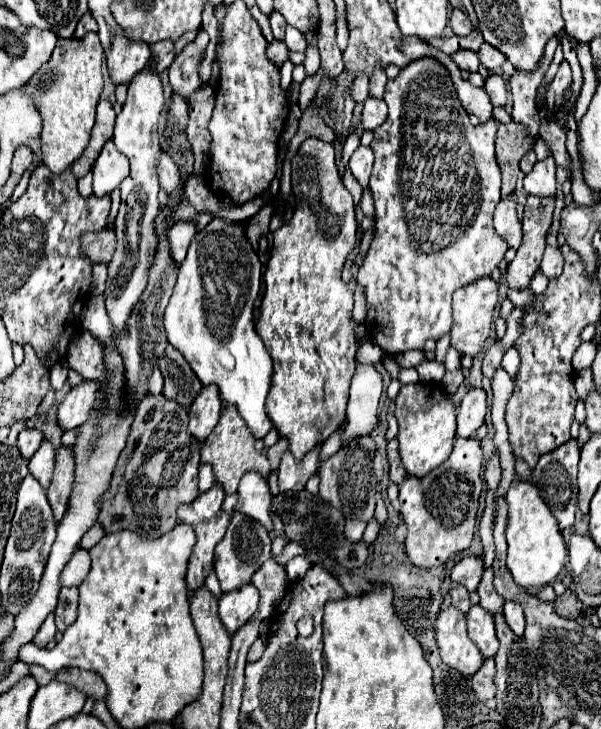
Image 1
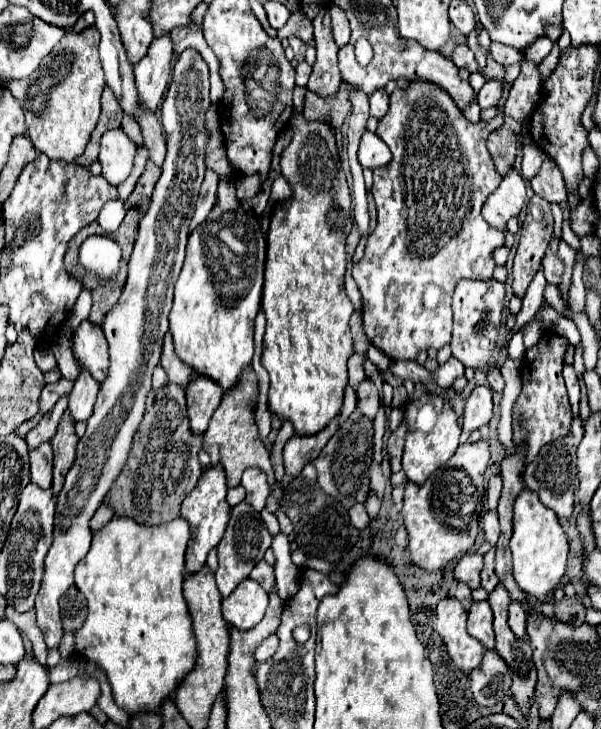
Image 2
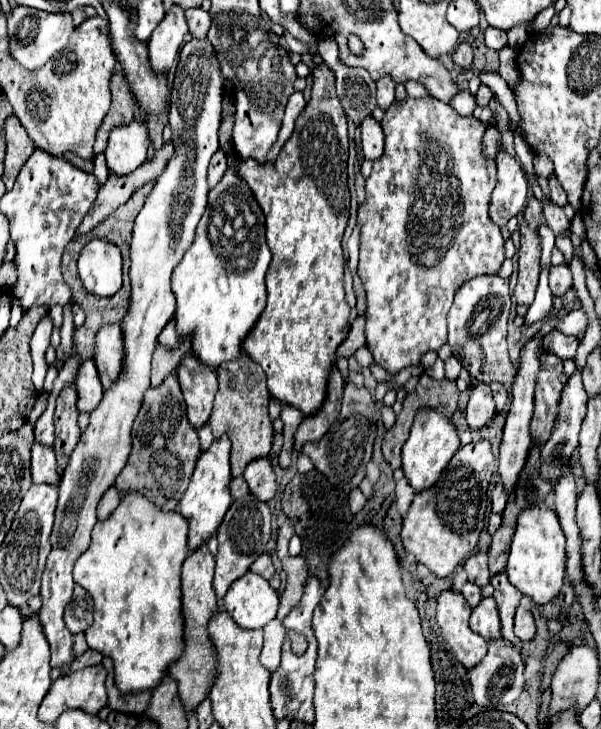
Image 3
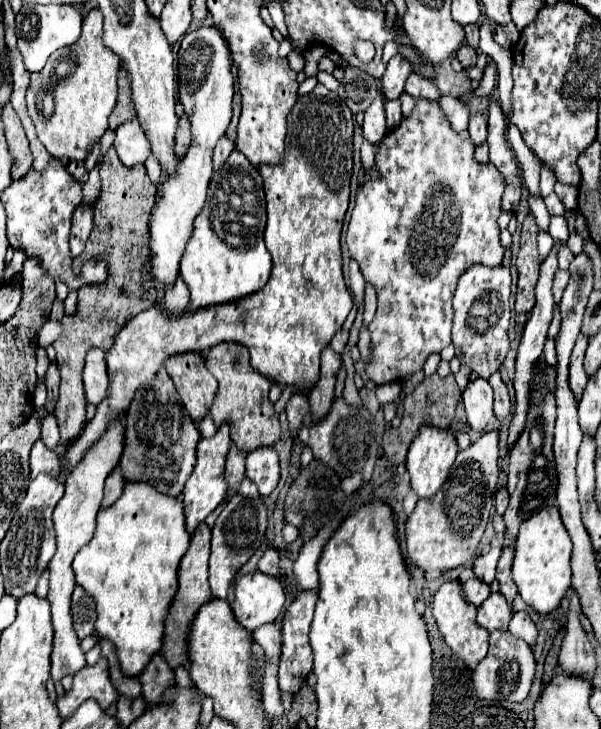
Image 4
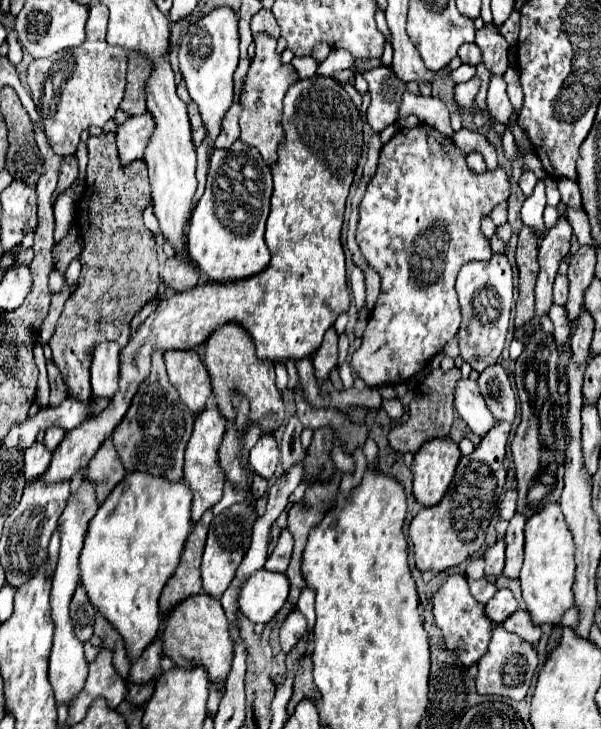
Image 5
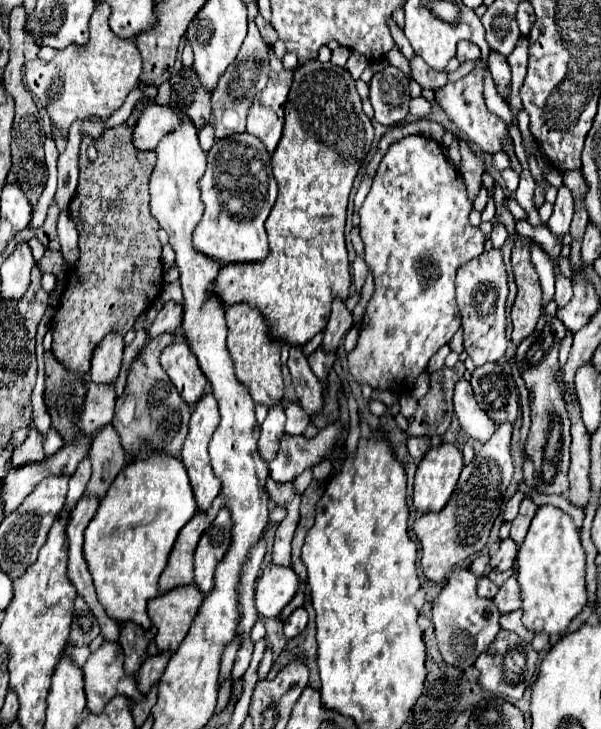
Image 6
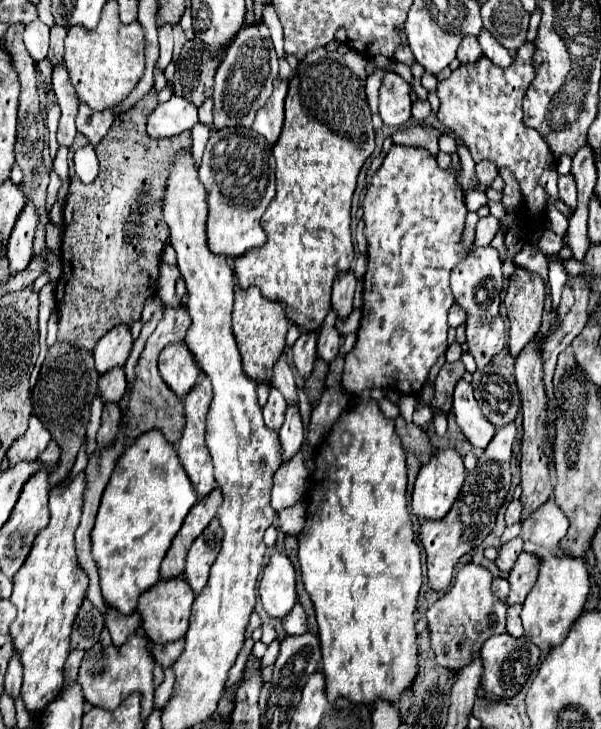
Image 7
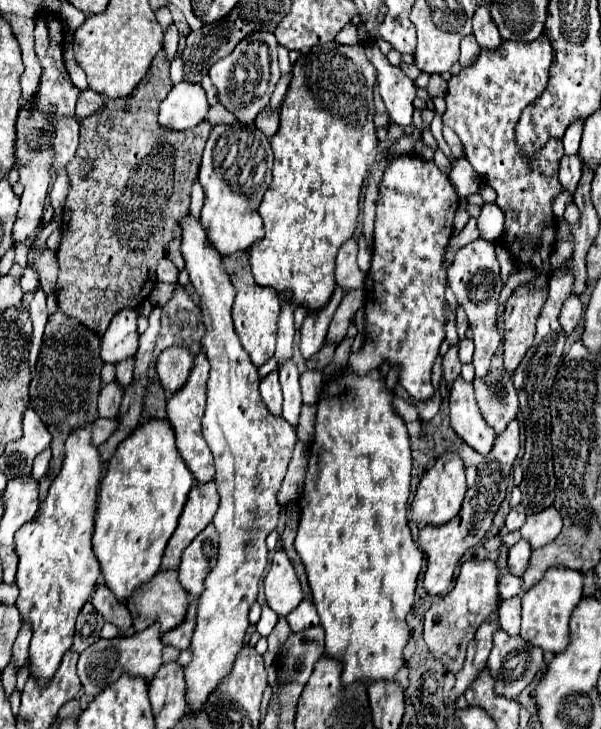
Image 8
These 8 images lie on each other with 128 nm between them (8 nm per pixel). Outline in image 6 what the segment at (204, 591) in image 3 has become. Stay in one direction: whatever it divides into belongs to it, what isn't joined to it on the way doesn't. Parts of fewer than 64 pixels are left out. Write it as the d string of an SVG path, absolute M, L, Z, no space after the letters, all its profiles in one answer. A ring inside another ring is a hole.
M216 496L208 510L198 510L192 520L180 530L176 544L170 552L168 564L160 576L160 592L168 592L176 586L192 582L192 554L202 532L212 524L218 510L222 508L222 496Z

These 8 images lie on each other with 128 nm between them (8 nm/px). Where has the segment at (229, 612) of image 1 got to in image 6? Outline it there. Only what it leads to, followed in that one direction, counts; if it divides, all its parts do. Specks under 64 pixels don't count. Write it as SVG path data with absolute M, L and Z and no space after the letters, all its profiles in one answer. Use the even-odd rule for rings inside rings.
M270 562L262 570L262 576L256 584L256 610L266 618L280 616L282 608L294 598L298 586L300 580L290 566L278 566Z

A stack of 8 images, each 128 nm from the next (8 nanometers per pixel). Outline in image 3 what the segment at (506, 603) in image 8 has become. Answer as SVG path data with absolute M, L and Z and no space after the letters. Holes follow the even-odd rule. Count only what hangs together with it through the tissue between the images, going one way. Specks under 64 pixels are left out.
M518 606L516 610L516 618L514 618L514 634L524 642L528 644L534 636L536 636L536 624L534 624L534 618L532 618L532 612Z

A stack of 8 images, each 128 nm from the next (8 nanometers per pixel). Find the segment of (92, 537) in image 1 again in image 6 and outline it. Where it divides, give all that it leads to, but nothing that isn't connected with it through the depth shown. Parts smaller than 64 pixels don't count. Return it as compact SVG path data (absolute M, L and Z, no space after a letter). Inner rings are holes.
M112 424L96 430L92 436L90 446L90 460L92 460L92 478L88 482L86 494L94 494L102 498L110 488L116 474L126 464L126 456L120 444L120 436Z

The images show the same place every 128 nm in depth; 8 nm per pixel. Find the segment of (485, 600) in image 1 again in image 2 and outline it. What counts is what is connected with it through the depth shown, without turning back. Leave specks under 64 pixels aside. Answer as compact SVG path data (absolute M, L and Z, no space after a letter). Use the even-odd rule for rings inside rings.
M490 548L486 552L486 564L482 570L482 588L486 588L488 592L492 592L496 588L496 584L500 582L496 572L494 572L494 554L496 554L496 548Z

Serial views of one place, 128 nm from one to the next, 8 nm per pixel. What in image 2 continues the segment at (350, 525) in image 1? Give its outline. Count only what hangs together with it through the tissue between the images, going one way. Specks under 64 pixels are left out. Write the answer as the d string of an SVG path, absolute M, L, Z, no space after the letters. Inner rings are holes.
M356 504L354 508L350 508L350 520L352 520L352 524L360 530L360 528L364 528L366 524L368 524L368 512L366 512L366 508L364 508L364 504Z

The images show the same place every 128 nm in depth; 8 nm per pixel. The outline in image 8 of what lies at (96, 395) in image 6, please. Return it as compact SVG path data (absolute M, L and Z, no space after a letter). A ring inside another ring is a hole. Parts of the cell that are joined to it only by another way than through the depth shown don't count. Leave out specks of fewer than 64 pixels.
M134 356L116 364L116 380L122 386L128 386L132 382L132 374L134 374Z

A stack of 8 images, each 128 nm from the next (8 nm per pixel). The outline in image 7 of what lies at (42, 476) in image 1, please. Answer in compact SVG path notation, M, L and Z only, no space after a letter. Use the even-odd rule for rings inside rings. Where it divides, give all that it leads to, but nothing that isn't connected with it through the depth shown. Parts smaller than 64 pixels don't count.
M30 416L26 434L20 440L16 440L6 452L8 464L16 466L18 462L34 462L38 458L38 454L48 446L48 442L50 442L48 430L40 424L40 420L36 416Z

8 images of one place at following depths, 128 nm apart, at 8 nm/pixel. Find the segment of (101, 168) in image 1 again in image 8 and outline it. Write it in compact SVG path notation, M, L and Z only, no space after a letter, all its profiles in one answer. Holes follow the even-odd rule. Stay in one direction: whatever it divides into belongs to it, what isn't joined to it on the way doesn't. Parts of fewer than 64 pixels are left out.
M182 80L174 84L170 94L160 104L158 122L172 130L188 130L198 126L210 110L206 92L200 84Z

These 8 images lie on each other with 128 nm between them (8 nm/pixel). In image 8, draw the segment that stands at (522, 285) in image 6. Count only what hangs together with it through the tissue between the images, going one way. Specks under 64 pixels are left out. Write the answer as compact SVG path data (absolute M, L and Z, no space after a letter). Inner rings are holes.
M516 288L504 310L504 368L512 374L532 346L536 318L544 306L546 292L524 292Z

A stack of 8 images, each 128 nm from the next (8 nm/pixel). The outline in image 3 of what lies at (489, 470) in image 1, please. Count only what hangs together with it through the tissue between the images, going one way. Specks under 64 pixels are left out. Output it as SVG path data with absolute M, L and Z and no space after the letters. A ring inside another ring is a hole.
M498 482L496 484L496 488L492 490L492 510L496 512L496 514L502 514L504 512L504 508L506 508L506 490L504 490L504 486Z

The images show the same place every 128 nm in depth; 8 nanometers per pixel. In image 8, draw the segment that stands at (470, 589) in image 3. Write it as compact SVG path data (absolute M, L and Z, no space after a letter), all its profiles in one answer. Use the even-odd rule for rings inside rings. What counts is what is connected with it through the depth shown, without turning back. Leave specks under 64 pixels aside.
M504 576L504 580L500 580L498 584L500 590L500 598L512 598L512 596L522 596L522 578L518 576Z

